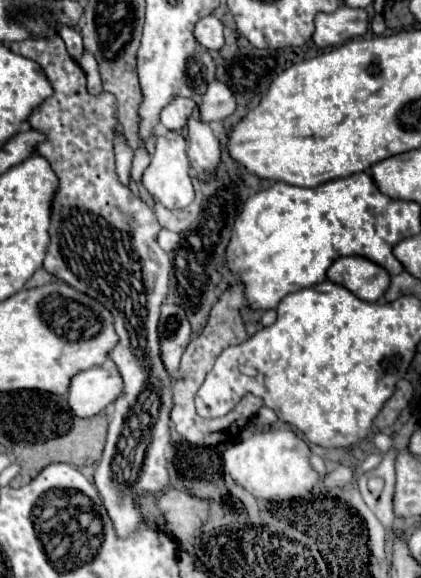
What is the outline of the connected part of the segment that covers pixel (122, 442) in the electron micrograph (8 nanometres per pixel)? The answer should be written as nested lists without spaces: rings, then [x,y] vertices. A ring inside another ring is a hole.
[[[52,34],[50,38],[26,38],[22,42],[10,42],[8,48],[20,56],[38,62],[54,88],[54,94],[46,98],[28,116],[30,128],[46,136],[46,142],[36,144],[34,152],[46,158],[58,176],[58,190],[54,192],[50,208],[50,244],[46,248],[44,268],[58,280],[64,280],[68,286],[84,292],[86,296],[98,300],[106,310],[110,310],[110,314],[114,316],[116,334],[120,338],[108,356],[118,366],[124,378],[124,394],[114,402],[114,414],[108,426],[106,448],[102,460],[96,466],[94,482],[116,526],[116,532],[124,538],[130,532],[134,532],[142,522],[140,510],[134,506],[134,498],[144,492],[160,494],[168,486],[166,450],[170,448],[168,424],[172,410],[172,376],[164,370],[164,364],[160,362],[158,318],[160,306],[168,294],[168,276],[172,270],[172,260],[156,242],[156,236],[162,226],[158,224],[154,212],[140,198],[136,198],[130,192],[130,188],[120,182],[116,174],[112,148],[116,124],[116,98],[108,92],[94,96],[86,90],[86,74],[78,66],[78,62],[70,60],[70,54],[58,34]]]

